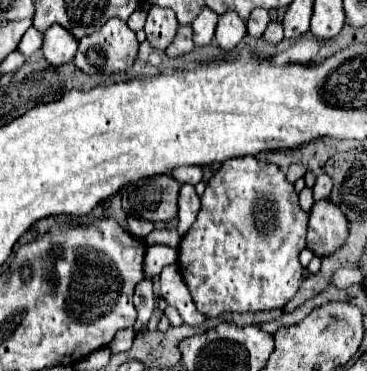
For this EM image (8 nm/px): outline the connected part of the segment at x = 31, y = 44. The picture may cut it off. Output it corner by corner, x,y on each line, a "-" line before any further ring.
30,26
30,28
26,30
26,34
22,36
18,50
20,50
24,56
32,56
34,52
40,50
40,46
42,46
42,34
40,34
34,26

